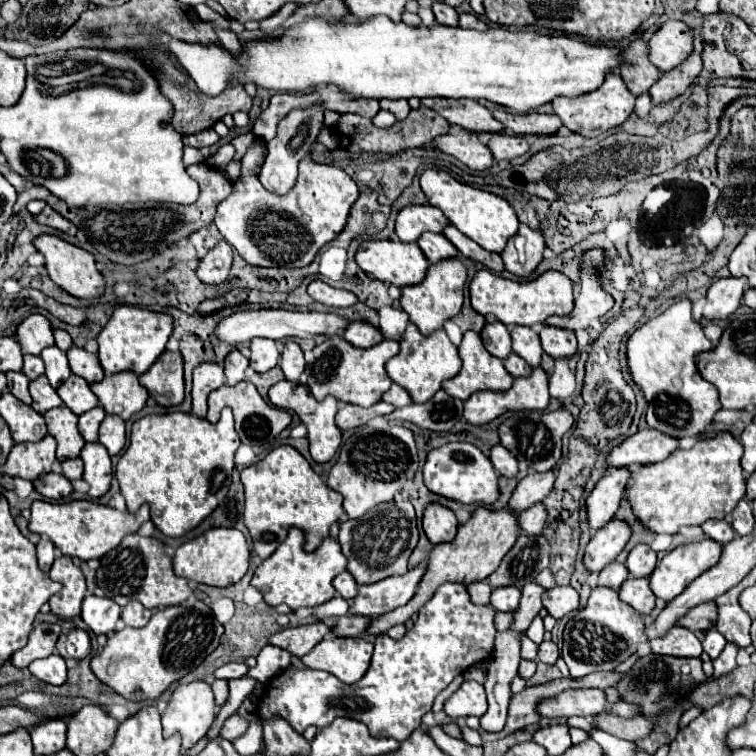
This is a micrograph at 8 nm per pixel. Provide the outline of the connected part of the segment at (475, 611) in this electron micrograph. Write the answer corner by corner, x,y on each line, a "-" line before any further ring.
444,583
434,593
434,597
420,609
414,627
402,639
398,641
390,639
386,633
376,637
372,665
360,681
356,681
354,685
346,685
338,681
334,675
330,675
328,671
296,669
290,665
268,683
268,691
258,701
258,713
262,717
270,717
278,711
278,715
284,717
298,733
304,733
308,725
316,725
318,729
322,729
330,725
336,717
350,717
350,719
362,721
370,729
370,735
374,737
392,737
396,741
404,741
410,737
414,729
420,727
422,715
430,711
434,697
442,689
446,689
466,669
470,669
472,665
492,655
494,639
498,633
494,625
494,615
496,615
494,605
472,603
464,583

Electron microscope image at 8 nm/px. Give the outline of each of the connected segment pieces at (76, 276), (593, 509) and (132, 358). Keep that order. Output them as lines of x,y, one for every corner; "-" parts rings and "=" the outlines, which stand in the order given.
48,233
38,235
38,239
34,239
34,247
44,255
46,271
48,271
50,279
58,287
68,291
70,295
80,297
80,299
98,299
104,293
104,279
102,279
100,271
96,269
96,261
94,261
92,253
88,253
56,235
48,235
=
618,467
614,471
608,471
596,483
594,491
586,499
590,529
598,529
598,527
602,527
602,523
610,521
610,517
616,513
616,509
624,497
628,479
630,479
630,469
=
118,305
98,335
98,357
106,373
118,373
132,369
134,373
144,373
166,349
166,341
172,333
172,317
168,313
156,313
146,307

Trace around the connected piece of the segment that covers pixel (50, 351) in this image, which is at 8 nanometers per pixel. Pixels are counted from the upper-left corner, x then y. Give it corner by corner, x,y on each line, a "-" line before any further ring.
50,345
46,347
40,357
44,359
44,365
46,365
46,377
50,379
50,385
54,389
60,387
60,383
64,383
72,371
70,371
70,365
68,365
68,357
62,349
58,349
56,345

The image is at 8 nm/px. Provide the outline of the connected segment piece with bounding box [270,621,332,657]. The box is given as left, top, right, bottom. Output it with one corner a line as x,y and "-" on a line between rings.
310,623
310,625
298,625
298,627
290,627
290,629
282,629
276,635
270,637
272,645
278,645
286,651
290,651
292,655
306,655
316,643
320,643
322,639
330,637
330,627
326,623

